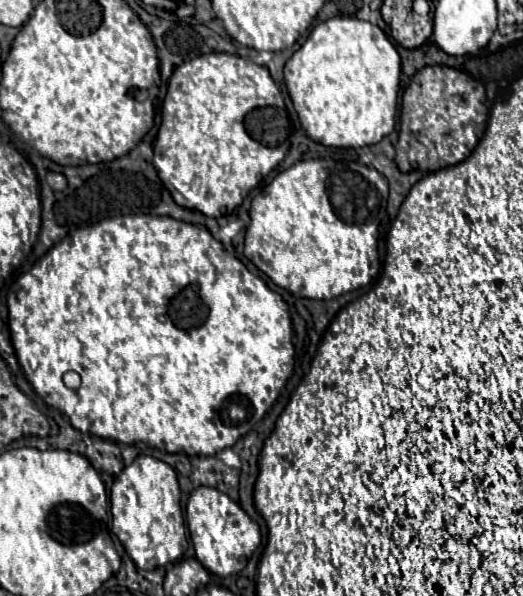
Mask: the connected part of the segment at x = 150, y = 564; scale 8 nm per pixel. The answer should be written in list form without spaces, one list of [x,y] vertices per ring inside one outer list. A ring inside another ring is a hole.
[[[140,454],[118,474],[110,490],[110,512],[112,532],[118,536],[134,564],[142,570],[154,570],[174,562],[182,558],[188,547],[176,472],[170,464],[154,456]]]

